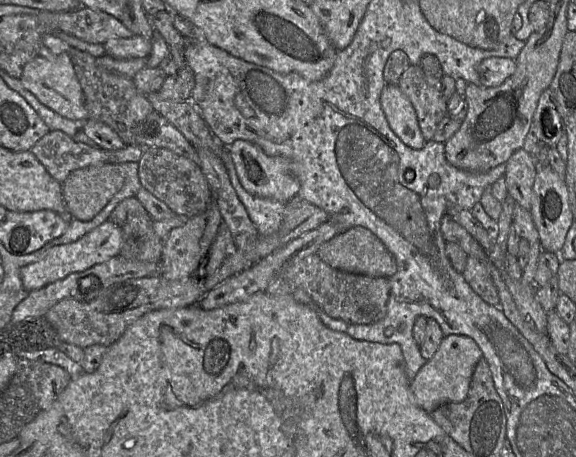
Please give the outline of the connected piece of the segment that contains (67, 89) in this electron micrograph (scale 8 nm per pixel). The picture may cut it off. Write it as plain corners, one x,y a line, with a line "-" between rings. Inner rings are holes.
63,52
55,59
41,55
29,61
21,76
23,86
32,92
37,99
65,118
72,120
88,119
86,99
81,84
76,76
69,52

